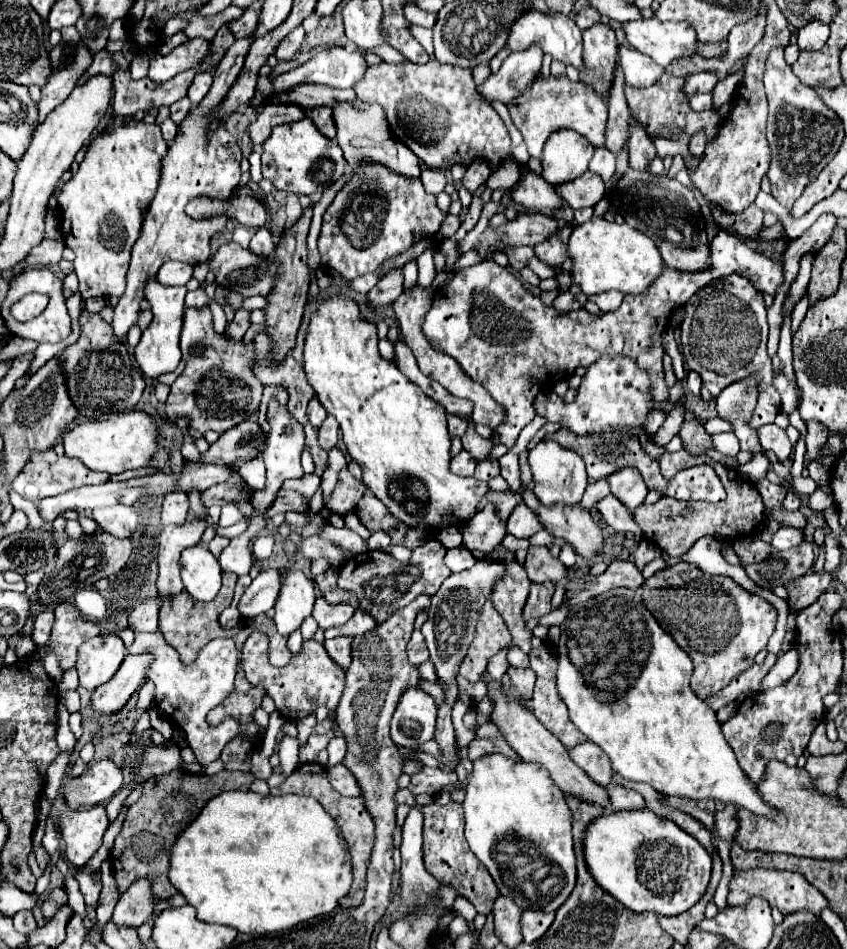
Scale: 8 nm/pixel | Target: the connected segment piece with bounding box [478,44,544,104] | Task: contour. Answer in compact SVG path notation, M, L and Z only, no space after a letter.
M534 44L522 52L512 52L502 62L500 70L492 74L482 86L478 86L478 92L488 102L500 100L504 104L510 104L512 100L522 96L530 84L534 84L542 68L542 58L542 48Z

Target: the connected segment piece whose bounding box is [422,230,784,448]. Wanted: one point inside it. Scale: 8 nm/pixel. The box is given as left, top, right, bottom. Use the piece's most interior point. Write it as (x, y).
(502, 335)

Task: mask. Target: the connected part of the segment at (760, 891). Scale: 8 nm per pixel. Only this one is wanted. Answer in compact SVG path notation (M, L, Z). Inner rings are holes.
M754 868L754 870L746 870L746 872L736 872L732 882L730 882L730 892L728 892L728 904L730 906L740 906L746 904L752 896L762 896L770 902L770 906L778 908L784 916L794 914L798 910L808 910L816 916L820 916L820 912L824 908L830 908L828 900L822 896L822 892L818 892L818 888L814 888L802 874L798 872L782 872L782 870L764 870L764 868Z

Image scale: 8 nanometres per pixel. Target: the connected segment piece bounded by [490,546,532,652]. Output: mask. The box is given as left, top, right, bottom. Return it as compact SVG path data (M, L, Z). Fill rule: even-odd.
M494 548L494 552L490 552L490 556L502 556L502 560L510 560L510 572L506 572L502 584L498 584L498 588L494 588L494 608L500 612L500 616L504 618L514 644L522 650L522 652L530 652L530 638L532 632L526 630L524 620L522 620L522 608L528 596L528 588L530 588L530 580L526 576L526 570L516 562L514 552L500 548Z

